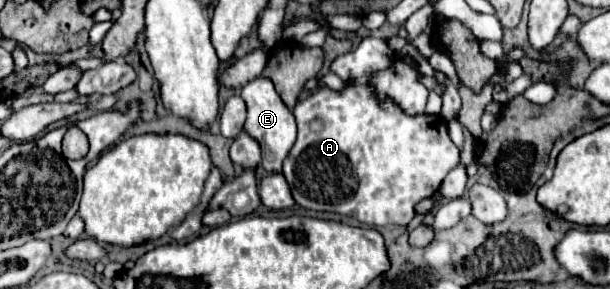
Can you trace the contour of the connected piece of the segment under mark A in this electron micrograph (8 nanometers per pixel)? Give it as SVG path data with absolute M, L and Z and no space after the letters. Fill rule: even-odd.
M367 37L351 53L339 55L331 61L329 71L345 81L343 93L321 87L315 95L299 101L293 115L297 121L297 141L283 161L283 175L291 187L295 201L313 211L331 211L355 217L361 223L381 227L387 223L407 225L415 217L415 203L433 197L445 175L457 167L459 149L447 135L447 123L441 115L409 117L391 101L379 103L373 89L367 85L369 73L381 71L393 63L395 53L383 39Z

